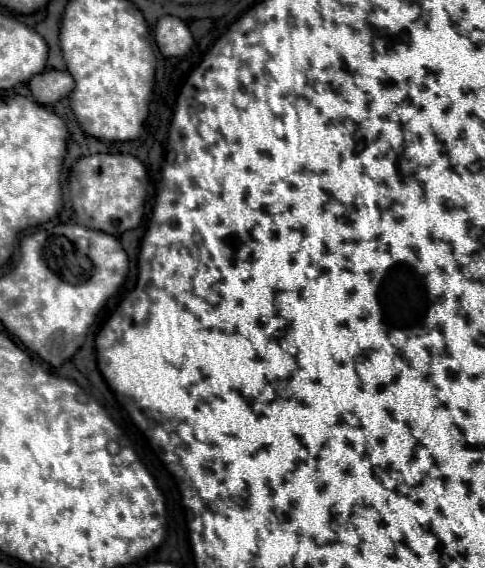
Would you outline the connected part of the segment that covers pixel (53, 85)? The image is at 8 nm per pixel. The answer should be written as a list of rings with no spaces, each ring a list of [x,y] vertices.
[[[49,68],[41,72],[39,76],[33,76],[29,82],[31,94],[39,104],[55,104],[61,98],[65,98],[73,90],[73,78],[67,70],[55,70]]]

